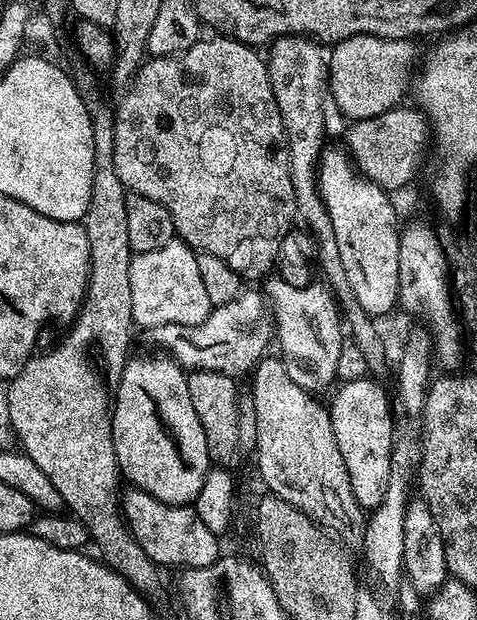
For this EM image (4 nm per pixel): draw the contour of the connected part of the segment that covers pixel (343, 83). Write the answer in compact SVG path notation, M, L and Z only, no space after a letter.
M366 34L351 36L336 43L327 54L327 90L332 105L334 102L349 120L379 116L394 106L402 105L404 98L401 97L408 92L409 85L415 82L417 46L416 41L408 38L387 40Z

